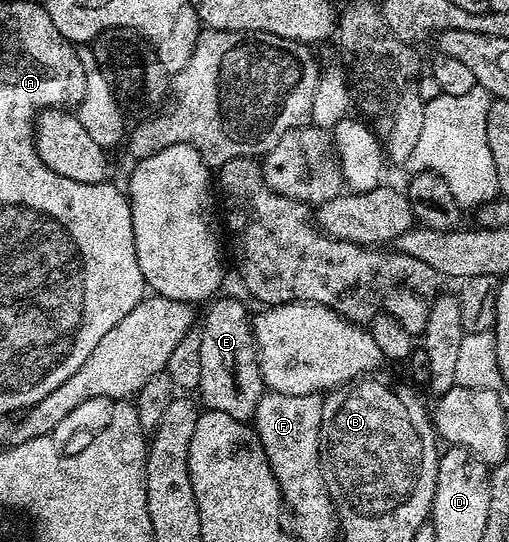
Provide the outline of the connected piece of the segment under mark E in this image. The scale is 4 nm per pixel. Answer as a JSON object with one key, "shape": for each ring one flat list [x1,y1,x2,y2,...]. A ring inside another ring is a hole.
{"shape":[[217,297,208,304,205,324,199,327,202,335,200,346,200,402,208,410,227,413,242,421,252,420,261,396,267,388,257,360,257,343,253,339,251,311,237,299]]}

